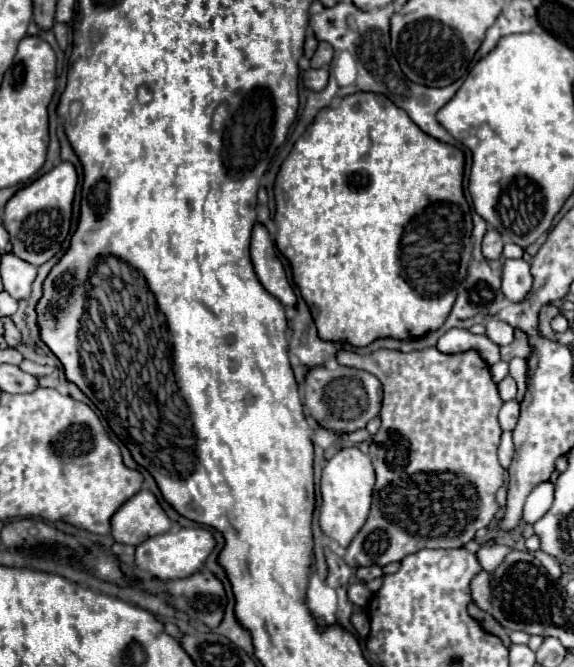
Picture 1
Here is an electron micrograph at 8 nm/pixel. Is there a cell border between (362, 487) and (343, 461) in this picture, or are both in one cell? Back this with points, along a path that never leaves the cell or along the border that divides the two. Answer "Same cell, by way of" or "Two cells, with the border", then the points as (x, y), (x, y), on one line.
Same cell, by way of (354, 474)

